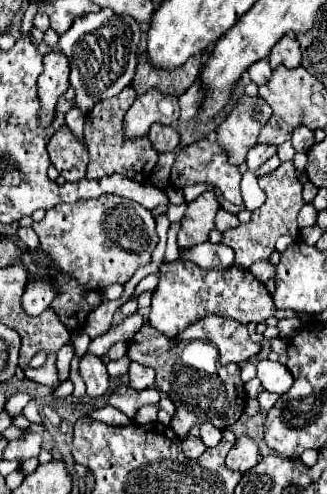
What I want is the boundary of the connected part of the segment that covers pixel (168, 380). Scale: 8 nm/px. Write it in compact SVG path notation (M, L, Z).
M146 322L128 342L126 354L130 360L152 366L156 370L156 388L160 392L166 392L168 398L176 404L176 414L172 416L170 428L180 440L186 438L192 426L210 422L216 428L224 430L240 418L246 402L244 382L240 380L240 366L222 366L218 360L218 350L210 342L170 340Z

